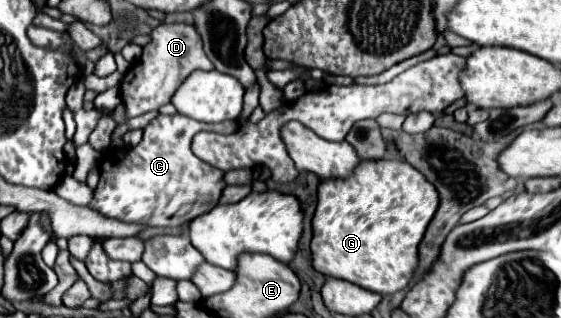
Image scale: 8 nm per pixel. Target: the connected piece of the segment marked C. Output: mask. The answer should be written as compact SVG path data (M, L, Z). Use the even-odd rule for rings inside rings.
M158 115L148 127L144 137L134 149L104 151L100 161L100 183L94 189L90 207L106 217L128 223L144 223L150 227L180 227L186 221L208 213L218 205L220 193L226 187L224 173L198 159L192 149L192 137L200 131L234 133L238 121L200 123L186 115Z

